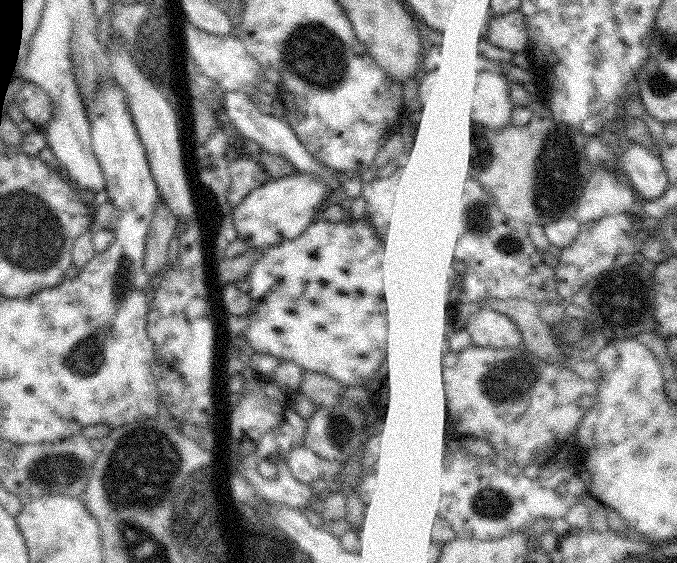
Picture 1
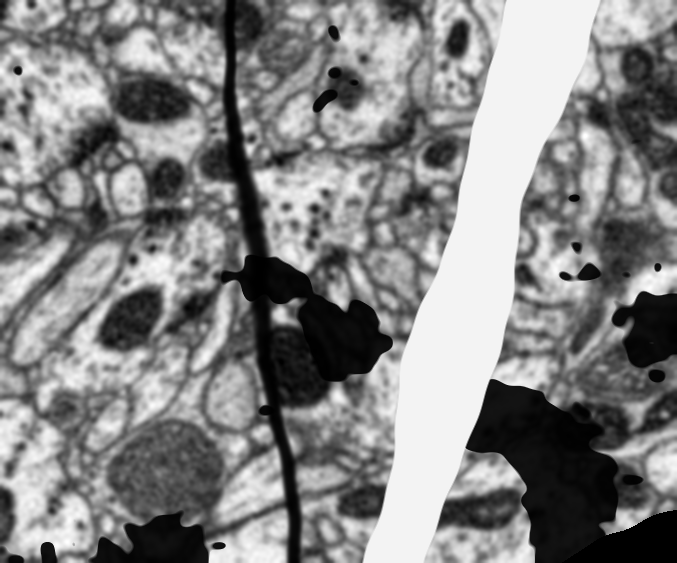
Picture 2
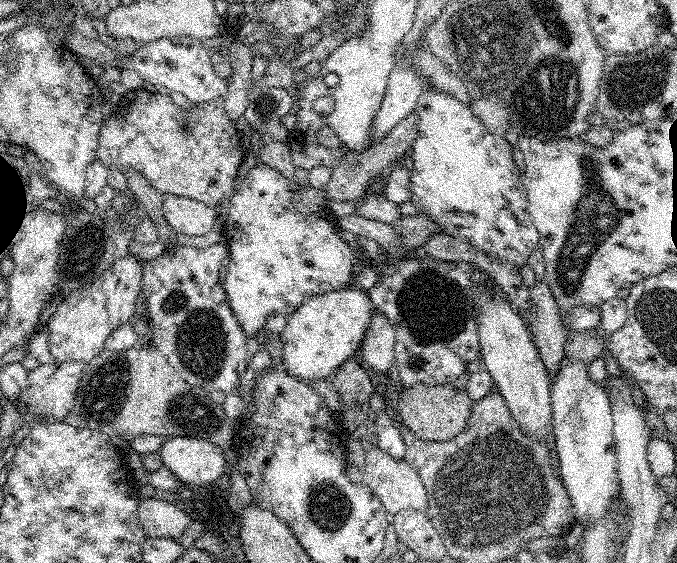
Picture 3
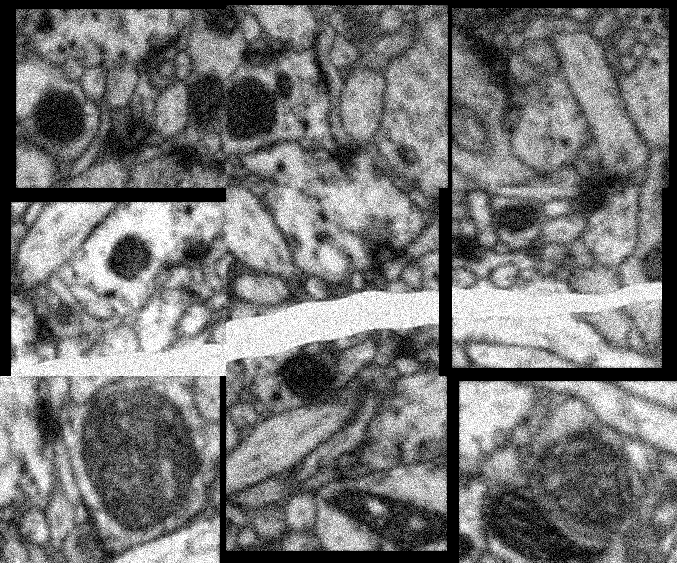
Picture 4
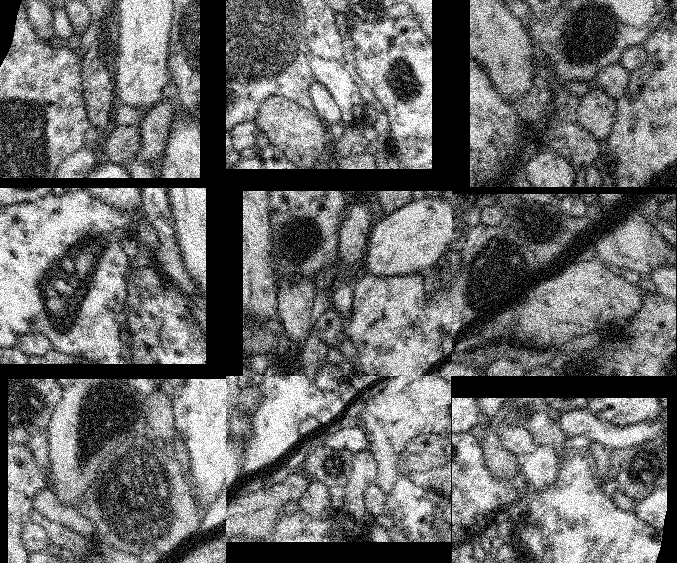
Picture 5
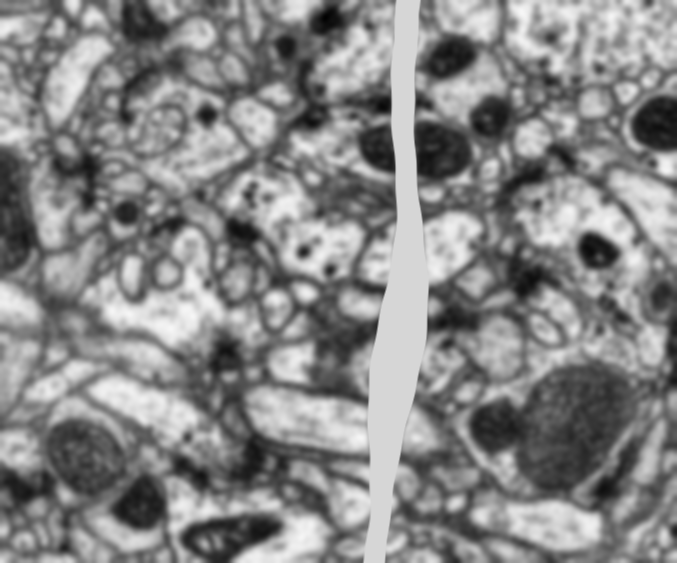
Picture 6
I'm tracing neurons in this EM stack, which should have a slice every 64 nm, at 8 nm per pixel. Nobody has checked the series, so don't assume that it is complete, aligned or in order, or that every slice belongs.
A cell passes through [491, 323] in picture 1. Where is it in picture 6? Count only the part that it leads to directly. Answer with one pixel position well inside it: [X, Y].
[254, 119]

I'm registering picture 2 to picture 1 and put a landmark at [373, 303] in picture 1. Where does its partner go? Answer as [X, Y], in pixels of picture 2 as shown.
[290, 173]

